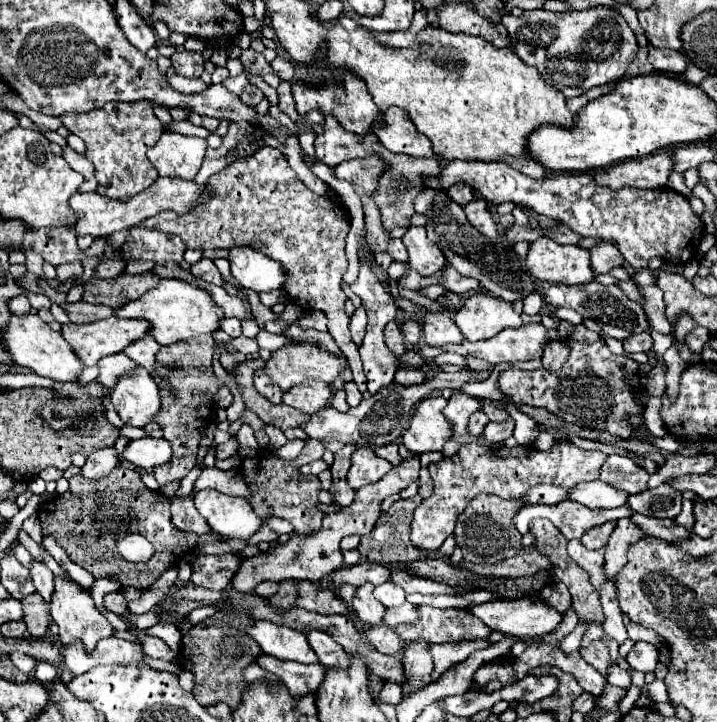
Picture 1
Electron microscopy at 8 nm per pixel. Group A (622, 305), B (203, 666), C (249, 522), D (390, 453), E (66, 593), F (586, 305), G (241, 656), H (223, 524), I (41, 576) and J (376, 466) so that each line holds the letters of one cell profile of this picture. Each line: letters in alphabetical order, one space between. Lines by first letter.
A F
B G
C H
D
E
I
J

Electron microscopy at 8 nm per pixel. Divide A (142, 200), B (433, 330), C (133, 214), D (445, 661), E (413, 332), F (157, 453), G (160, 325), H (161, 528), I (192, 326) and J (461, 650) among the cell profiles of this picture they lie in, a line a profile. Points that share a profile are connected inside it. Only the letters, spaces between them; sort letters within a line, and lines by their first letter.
A C
B
D J
E
F
G I
H

